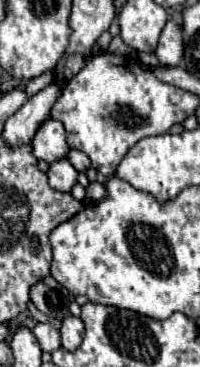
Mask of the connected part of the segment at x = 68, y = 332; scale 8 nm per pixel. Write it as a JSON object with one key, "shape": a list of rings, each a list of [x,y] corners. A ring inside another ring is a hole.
{"shape":[[[68,315],[62,321],[60,335],[62,335],[62,347],[66,351],[74,351],[82,343],[82,335],[84,335],[84,323],[82,323],[82,319],[74,317],[74,315]]]}

